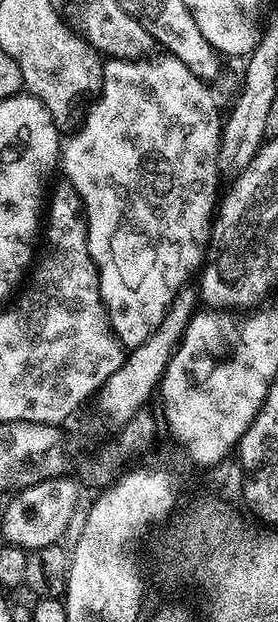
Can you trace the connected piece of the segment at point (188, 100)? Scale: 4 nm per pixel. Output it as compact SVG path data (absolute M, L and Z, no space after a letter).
M173 57L165 58L154 59L151 63L148 63L149 61L132 62L107 58L102 64L102 89L96 102L89 108L81 126L71 134L75 135L67 143L65 140L60 151L61 170L66 170L65 178L82 198L88 247L90 255L98 267L98 288L102 294L102 302L106 305L106 313L110 317L110 327L113 328L114 334L126 349L138 347L154 332L155 327L160 325L160 321L164 321L164 317L170 312L171 307L175 306L177 299L174 298L181 293L182 286L193 277L194 270L196 270L196 275L199 268L203 266L204 260L207 258L207 256L205 257L206 246L212 243L212 224L216 219L216 204L220 199L220 190L218 191L220 172L217 157L218 148L221 145L223 120L220 117L218 119L218 103L214 100L213 93L206 88L209 86L194 76L188 66Z

